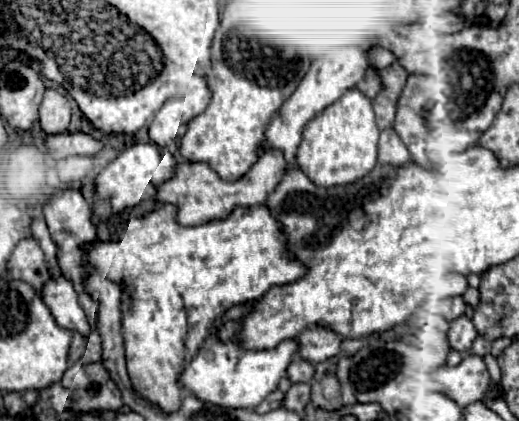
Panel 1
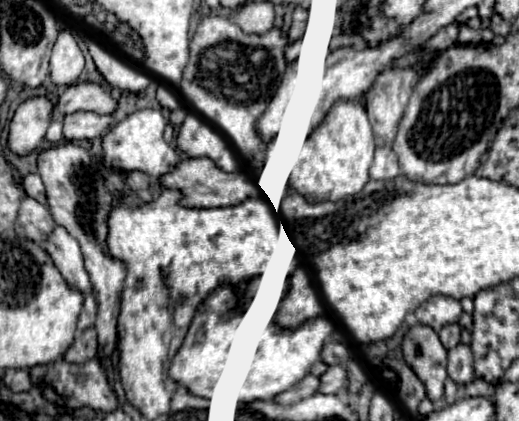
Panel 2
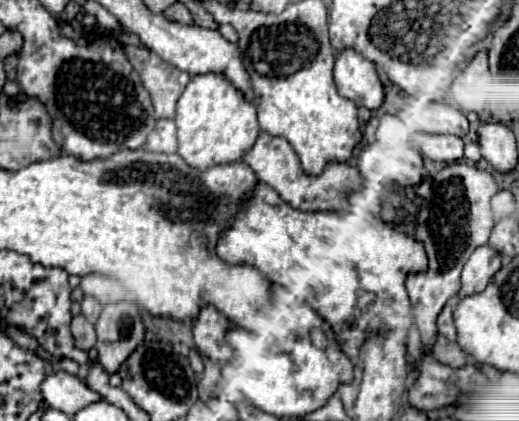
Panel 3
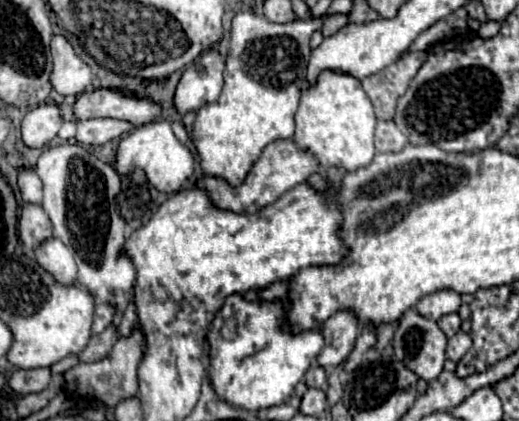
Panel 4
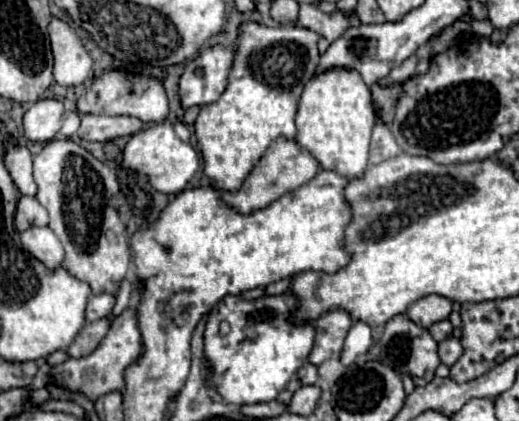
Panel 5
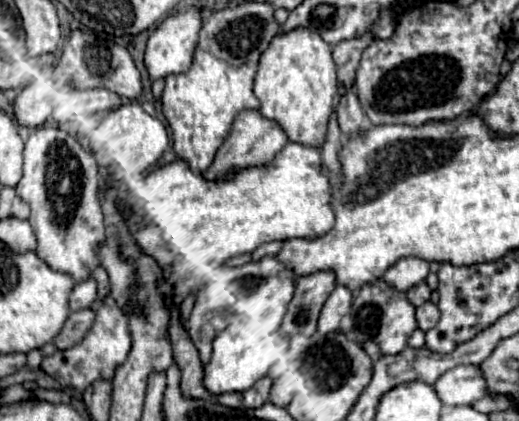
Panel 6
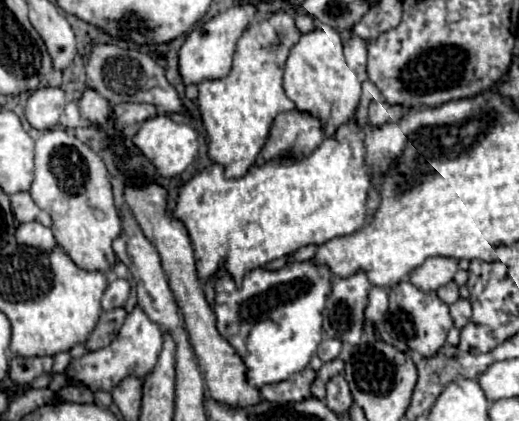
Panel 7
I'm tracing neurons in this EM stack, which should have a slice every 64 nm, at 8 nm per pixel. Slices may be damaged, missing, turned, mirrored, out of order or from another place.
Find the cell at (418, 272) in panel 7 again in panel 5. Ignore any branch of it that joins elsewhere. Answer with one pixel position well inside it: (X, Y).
(426, 312)

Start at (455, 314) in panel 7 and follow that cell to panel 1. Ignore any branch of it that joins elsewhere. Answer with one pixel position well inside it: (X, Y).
(462, 333)

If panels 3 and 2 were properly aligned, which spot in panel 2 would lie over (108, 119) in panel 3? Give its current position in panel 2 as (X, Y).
(441, 136)

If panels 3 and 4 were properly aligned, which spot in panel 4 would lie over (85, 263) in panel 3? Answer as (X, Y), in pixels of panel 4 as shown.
(458, 281)

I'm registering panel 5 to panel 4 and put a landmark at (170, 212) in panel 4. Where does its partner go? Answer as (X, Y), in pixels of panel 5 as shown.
(170, 215)

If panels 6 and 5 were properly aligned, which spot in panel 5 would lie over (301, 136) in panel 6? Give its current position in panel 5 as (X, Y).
(338, 159)

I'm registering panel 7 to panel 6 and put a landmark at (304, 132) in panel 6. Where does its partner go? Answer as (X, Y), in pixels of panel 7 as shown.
(335, 134)

